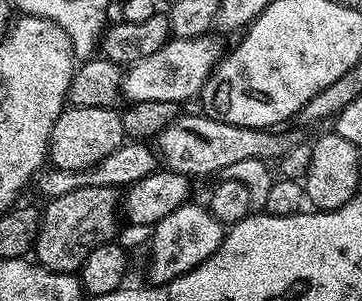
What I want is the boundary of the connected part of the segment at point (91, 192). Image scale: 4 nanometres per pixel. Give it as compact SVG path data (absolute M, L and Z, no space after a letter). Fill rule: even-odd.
M80 187L71 193L52 196L49 203L41 211L41 224L37 230L35 259L41 266L52 271L80 272L83 261L91 249L100 243L110 242L117 231L117 215L119 219L119 191L115 187Z

